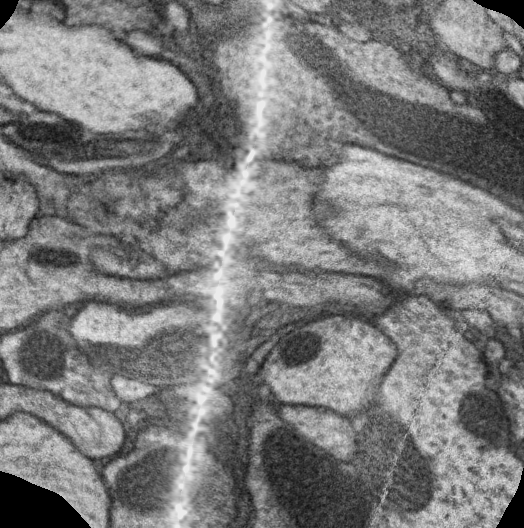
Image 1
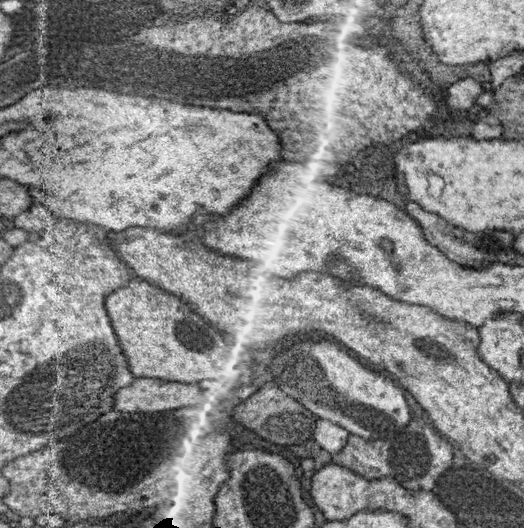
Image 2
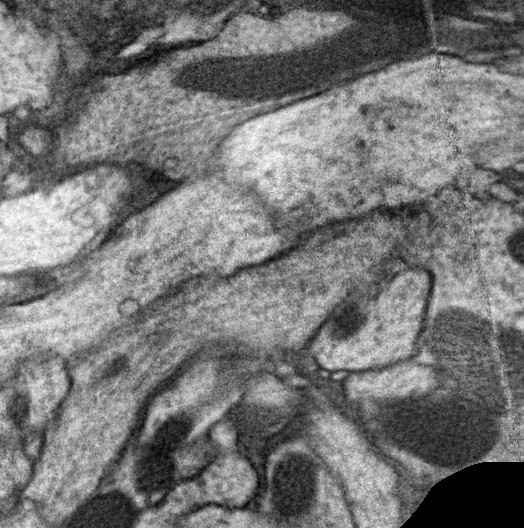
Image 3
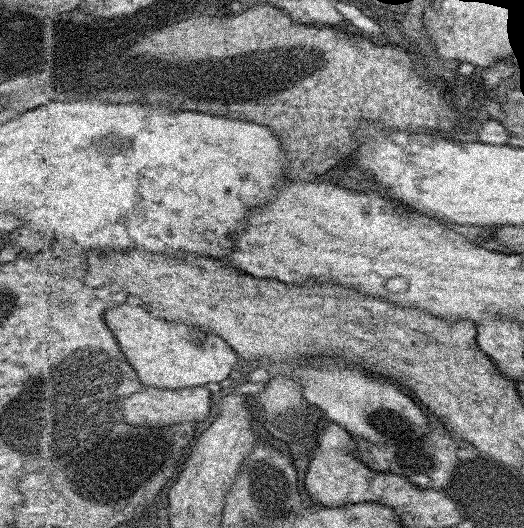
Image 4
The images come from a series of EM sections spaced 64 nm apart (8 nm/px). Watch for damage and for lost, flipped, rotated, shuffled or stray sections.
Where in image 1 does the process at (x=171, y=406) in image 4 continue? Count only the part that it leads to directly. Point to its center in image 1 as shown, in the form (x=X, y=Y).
(x=336, y=435)

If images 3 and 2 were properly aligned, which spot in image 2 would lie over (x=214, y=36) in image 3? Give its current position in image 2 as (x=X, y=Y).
(x=284, y=21)

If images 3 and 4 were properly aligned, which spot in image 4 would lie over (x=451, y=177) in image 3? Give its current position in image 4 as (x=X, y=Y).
(x=57, y=227)

